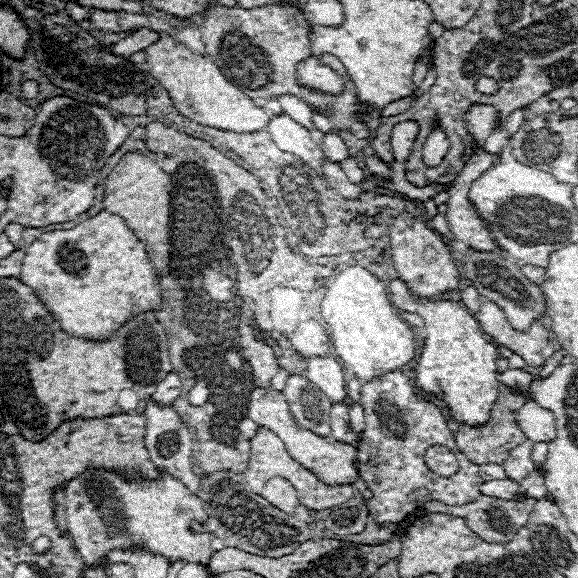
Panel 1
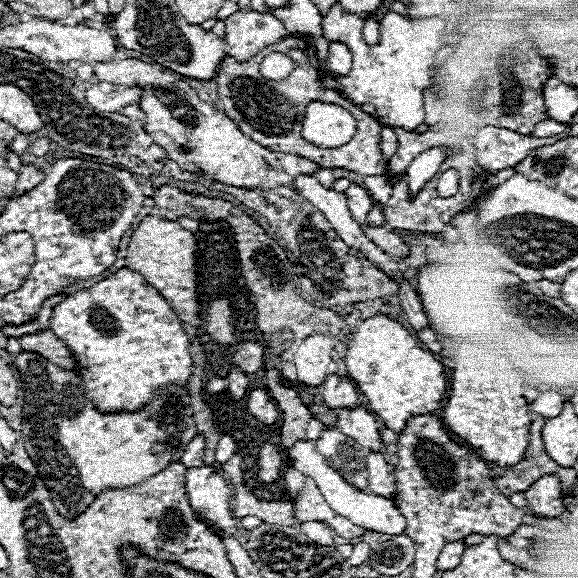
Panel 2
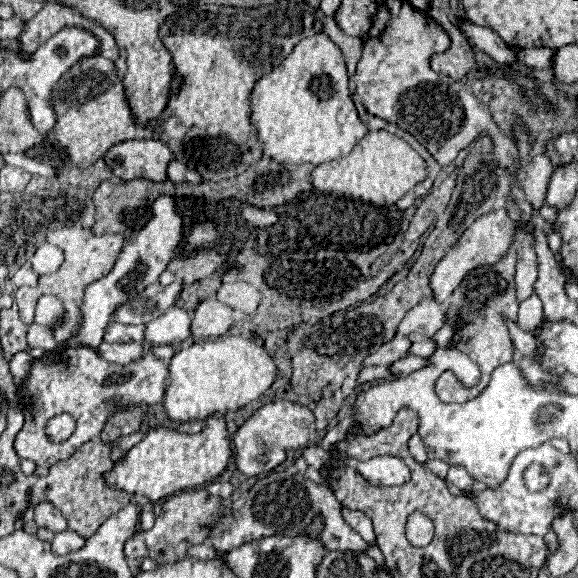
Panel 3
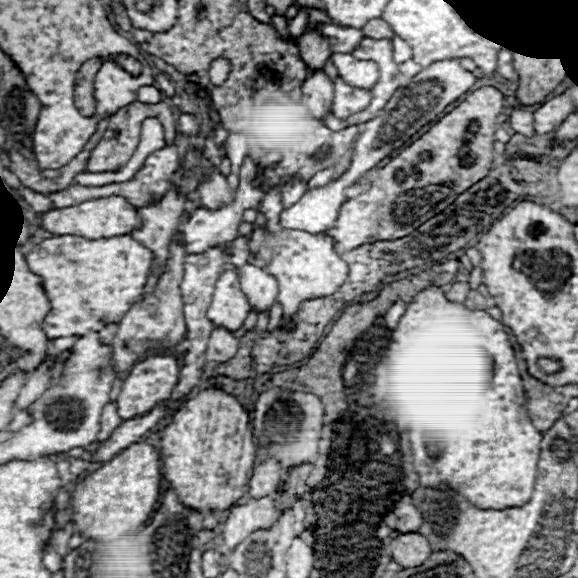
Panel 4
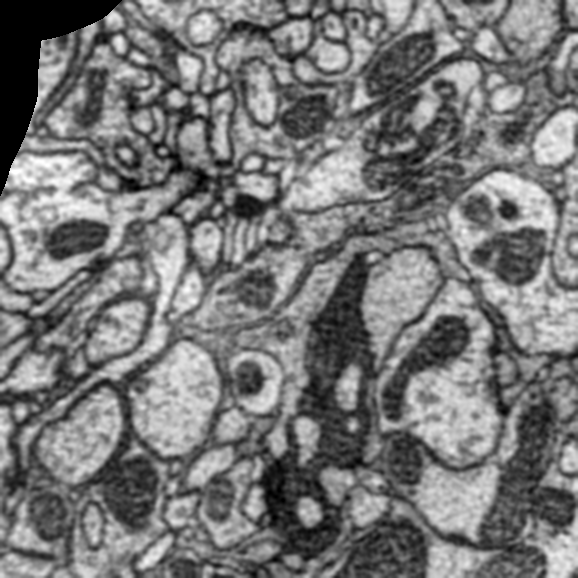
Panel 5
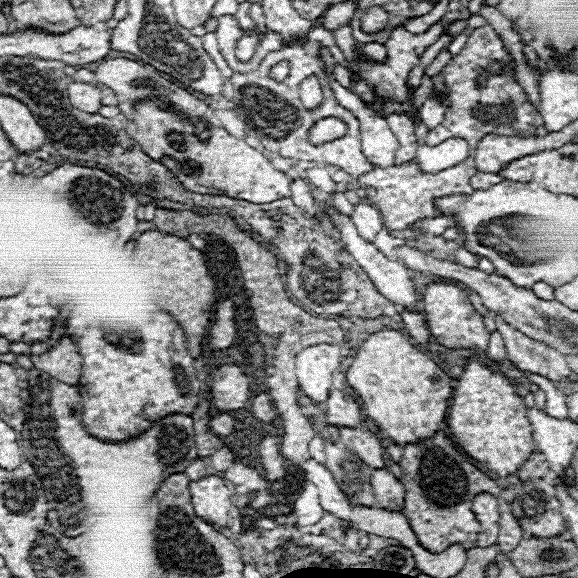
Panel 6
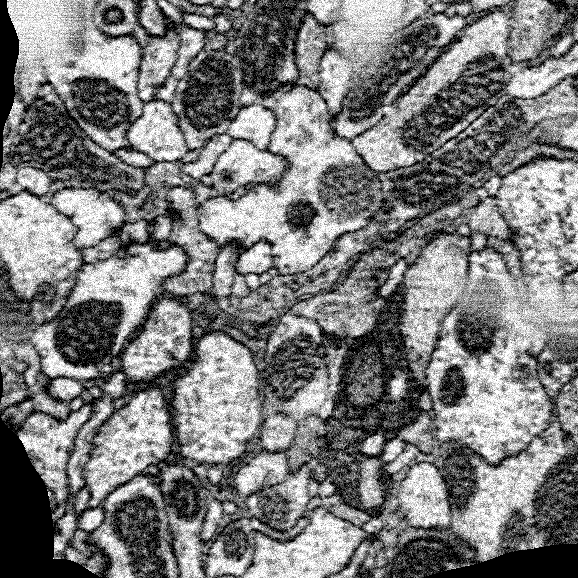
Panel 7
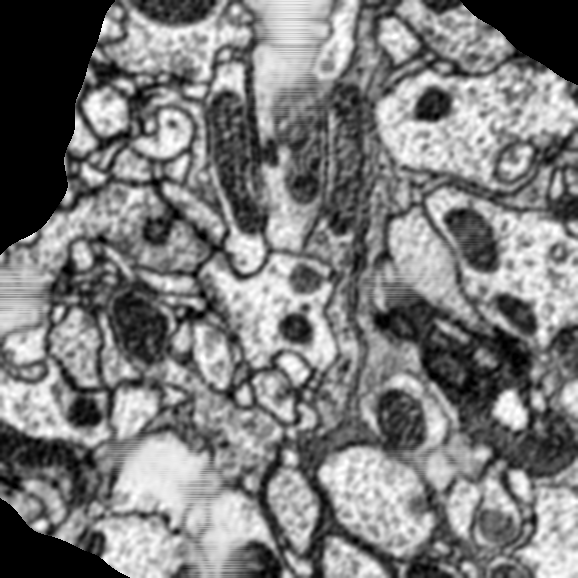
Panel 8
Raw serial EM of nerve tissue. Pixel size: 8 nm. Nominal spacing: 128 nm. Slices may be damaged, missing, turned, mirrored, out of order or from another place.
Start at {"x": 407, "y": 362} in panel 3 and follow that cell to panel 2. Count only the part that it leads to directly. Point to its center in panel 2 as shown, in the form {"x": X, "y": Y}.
{"x": 358, "y": 203}

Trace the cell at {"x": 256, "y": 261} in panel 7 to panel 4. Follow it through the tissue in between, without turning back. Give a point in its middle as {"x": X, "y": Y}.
{"x": 261, "y": 289}

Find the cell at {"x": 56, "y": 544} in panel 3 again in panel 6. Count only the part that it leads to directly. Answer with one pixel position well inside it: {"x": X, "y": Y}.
{"x": 557, "y": 439}

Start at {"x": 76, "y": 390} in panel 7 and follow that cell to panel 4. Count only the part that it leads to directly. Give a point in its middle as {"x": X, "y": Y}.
{"x": 1, "y": 527}

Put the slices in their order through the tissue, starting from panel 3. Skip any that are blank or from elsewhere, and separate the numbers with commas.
3, 1, 2, 6, 5, 4, 8, 7

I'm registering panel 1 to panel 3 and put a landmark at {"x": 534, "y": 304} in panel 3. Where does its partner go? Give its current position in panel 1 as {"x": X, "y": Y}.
{"x": 243, "y": 5}

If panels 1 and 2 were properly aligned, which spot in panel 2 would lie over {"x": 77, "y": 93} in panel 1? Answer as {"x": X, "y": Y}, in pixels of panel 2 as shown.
{"x": 89, "y": 144}

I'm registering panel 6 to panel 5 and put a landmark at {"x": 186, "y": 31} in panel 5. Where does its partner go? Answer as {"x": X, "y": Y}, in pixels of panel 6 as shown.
{"x": 391, "y": 31}

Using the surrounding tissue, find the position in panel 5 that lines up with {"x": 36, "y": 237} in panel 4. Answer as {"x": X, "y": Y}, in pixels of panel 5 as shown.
{"x": 9, "y": 190}

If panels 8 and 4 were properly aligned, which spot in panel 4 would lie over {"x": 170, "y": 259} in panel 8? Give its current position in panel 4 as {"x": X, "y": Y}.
{"x": 266, "y": 155}

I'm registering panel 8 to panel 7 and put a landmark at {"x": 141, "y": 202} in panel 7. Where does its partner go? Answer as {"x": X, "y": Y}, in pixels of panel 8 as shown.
{"x": 187, "y": 446}

